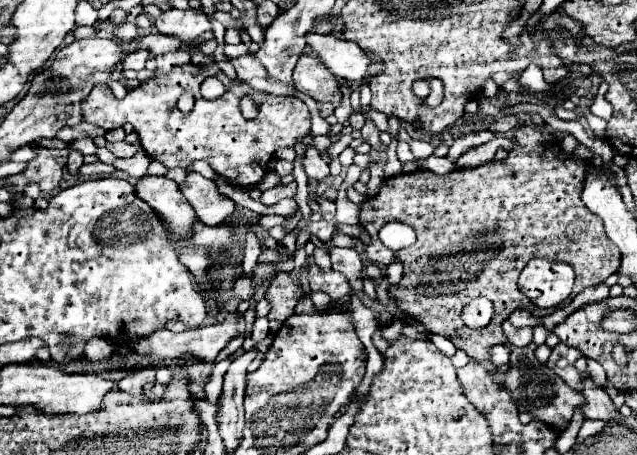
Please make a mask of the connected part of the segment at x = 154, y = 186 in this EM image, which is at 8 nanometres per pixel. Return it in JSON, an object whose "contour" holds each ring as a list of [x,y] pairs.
{"contour":[[[145,174],[139,178],[135,192],[167,222],[173,240],[183,240],[191,236],[195,210],[189,206],[175,180]]]}

